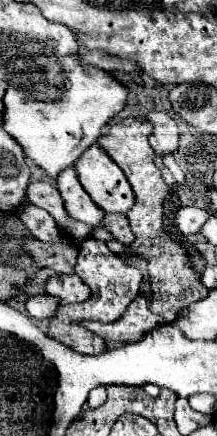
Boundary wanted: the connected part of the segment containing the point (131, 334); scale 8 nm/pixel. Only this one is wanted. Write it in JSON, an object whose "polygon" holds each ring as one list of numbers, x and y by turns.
{"polygon":[[138,293,138,297,128,305,128,309,122,313,118,321,114,323,82,321,80,325,102,337,106,343,126,343,126,341,140,341,146,333,164,323,166,321,160,315,154,315,148,309,148,299,144,297,144,293]]}

